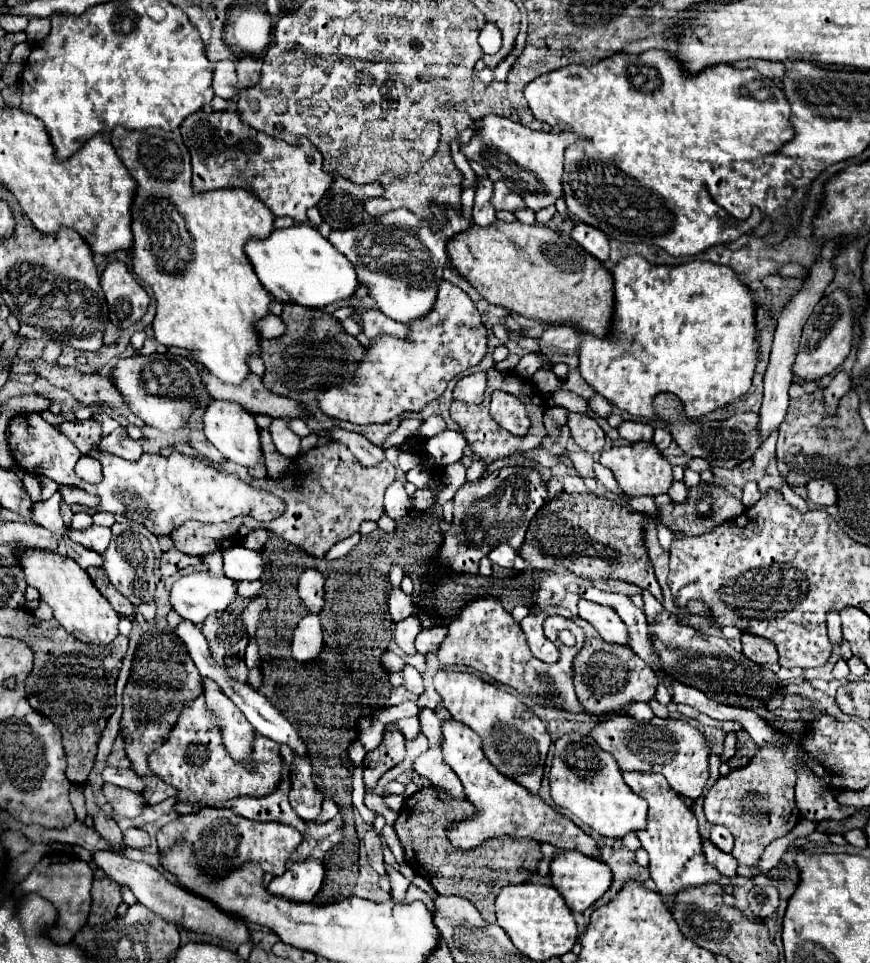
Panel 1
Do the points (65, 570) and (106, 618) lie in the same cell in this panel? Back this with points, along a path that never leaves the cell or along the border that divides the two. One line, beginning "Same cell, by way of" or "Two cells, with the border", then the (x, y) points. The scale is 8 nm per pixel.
Same cell, by way of (105, 620)

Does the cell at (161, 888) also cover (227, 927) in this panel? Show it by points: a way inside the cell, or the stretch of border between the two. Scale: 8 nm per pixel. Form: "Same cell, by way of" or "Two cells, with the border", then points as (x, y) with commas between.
Same cell, by way of (194, 908)

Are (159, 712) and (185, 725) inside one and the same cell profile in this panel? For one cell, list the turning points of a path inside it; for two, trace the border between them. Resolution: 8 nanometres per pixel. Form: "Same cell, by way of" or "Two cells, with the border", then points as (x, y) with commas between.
Two cells, with the border (152, 770), (148, 762), (149, 755), (165, 742), (169, 731), (172, 730), (180, 712), (183, 710), (185, 701), (190, 701), (193, 697), (203, 695)

